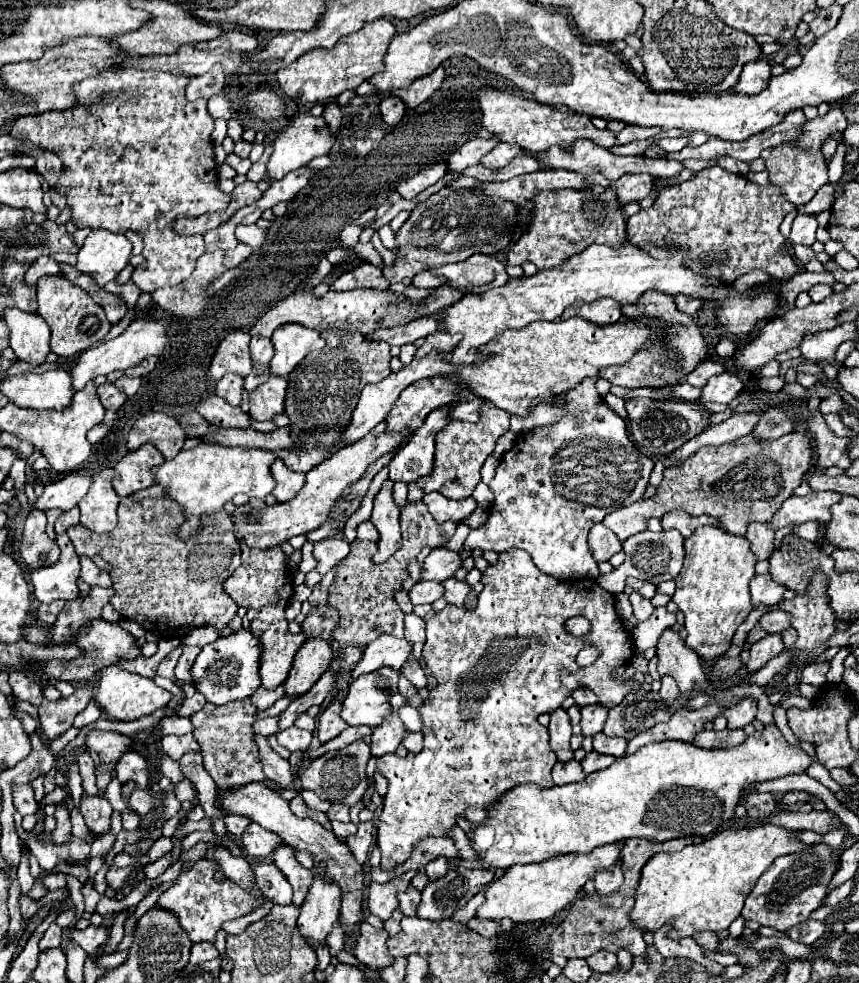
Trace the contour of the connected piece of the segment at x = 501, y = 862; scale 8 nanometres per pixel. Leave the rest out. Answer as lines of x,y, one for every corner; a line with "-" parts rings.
766,725
764,731
756,731
738,747
730,749
700,749
696,745
684,745
682,741
660,741
638,749
634,755
620,757
612,767
600,773
586,775
580,783
570,783
562,787
538,787
538,785
516,785
506,791
496,805
486,809
488,821
474,825
468,835
472,849
476,851
482,865
492,869
508,869
516,863
540,863
560,855
590,853
596,847
622,843
630,837
642,837
648,841
670,841
678,837
708,837
722,821
734,815
738,799
744,795
744,787
752,783
762,783
778,779
784,775
804,773
812,757
802,749
788,745
776,725

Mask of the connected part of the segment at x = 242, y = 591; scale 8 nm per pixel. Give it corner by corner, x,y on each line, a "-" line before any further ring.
240,545
240,549
242,549
242,565
234,571
232,577
226,579
224,589
236,601
236,605
248,609
250,631
254,637
258,637
262,641
262,647
264,647
264,653
260,657
262,687
276,689
278,685
282,685
286,681
294,655
306,641
304,633
292,635
288,631
288,621
284,617
284,611
294,595
290,573
288,573
288,567
284,561
286,555
280,547
248,549
246,545

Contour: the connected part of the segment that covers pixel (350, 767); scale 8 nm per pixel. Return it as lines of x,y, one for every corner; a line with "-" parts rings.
360,739
348,745
344,751
334,751
326,753
324,757
314,759
304,771
300,771
300,787
314,791
320,799
330,801
330,803
344,803
348,807
354,807
366,793
368,783
366,783
366,763
370,759
370,749
368,745

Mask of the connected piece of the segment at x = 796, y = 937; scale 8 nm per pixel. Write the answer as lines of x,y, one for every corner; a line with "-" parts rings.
808,919
808,921
804,921
804,925
796,925
796,927
788,929
786,935
788,935
792,941
812,945
812,943
816,943
816,939
826,931
826,927
828,927
828,925
824,925
822,921

